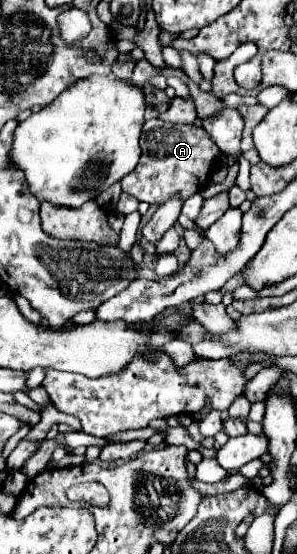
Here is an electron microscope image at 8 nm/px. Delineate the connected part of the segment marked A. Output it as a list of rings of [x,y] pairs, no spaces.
[[[151,118],[143,124],[141,150],[139,164],[121,180],[121,186],[123,192],[151,206],[159,206],[171,200],[171,196],[183,196],[183,200],[187,200],[201,192],[209,184],[211,172],[221,154],[217,144],[199,124],[171,124],[159,118]]]

